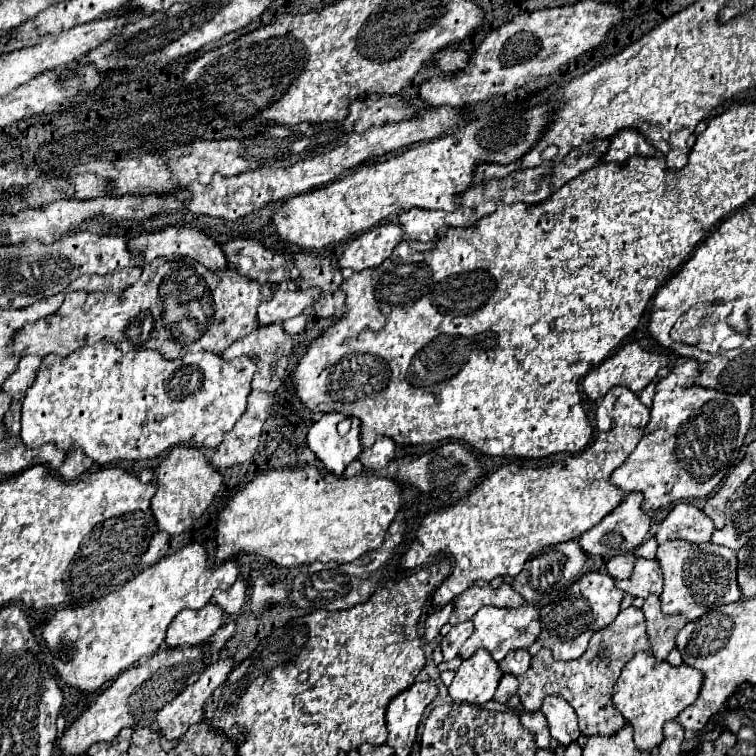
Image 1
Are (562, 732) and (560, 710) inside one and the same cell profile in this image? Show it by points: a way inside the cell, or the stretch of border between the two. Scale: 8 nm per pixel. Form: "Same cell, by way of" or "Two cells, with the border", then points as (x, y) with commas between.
Same cell, by way of (559, 721)

